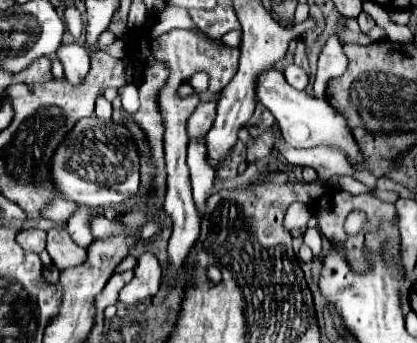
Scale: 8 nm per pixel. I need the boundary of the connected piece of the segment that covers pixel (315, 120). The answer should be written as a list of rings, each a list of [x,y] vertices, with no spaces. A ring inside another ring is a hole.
[[[277,68],[263,70],[257,76],[255,94],[257,94],[257,100],[267,110],[271,110],[271,114],[277,118],[282,139],[285,140],[287,146],[291,146],[291,148],[313,148],[313,146],[321,146],[321,144],[337,146],[345,152],[347,160],[353,164],[353,156],[357,158],[357,146],[353,146],[353,136],[349,134],[349,130],[345,130],[345,120],[341,118],[341,114],[337,114],[337,110],[333,110],[327,104],[327,100],[323,100],[323,98],[317,100],[313,96],[307,96],[305,92],[293,90],[293,86],[289,86],[285,82],[283,72],[279,72]]]

